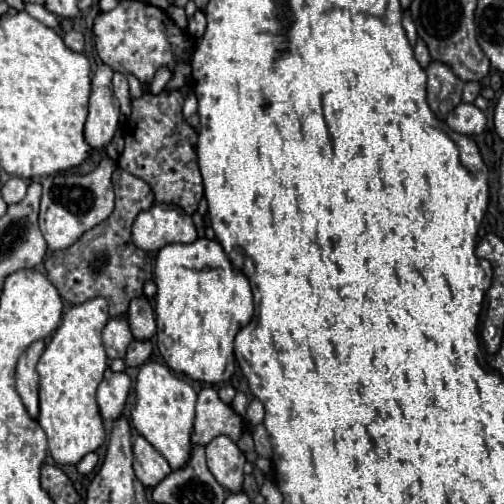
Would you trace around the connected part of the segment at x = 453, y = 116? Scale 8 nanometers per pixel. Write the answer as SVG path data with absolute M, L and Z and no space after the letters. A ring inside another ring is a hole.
M461 102L459 106L455 106L455 110L447 116L445 122L453 132L467 134L467 136L481 134L487 124L485 114L475 104L467 104L467 102Z

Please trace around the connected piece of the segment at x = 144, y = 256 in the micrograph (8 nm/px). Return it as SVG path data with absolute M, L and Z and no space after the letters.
M117 168L113 174L113 188L115 188L115 210L113 214L101 222L99 226L91 228L75 246L65 250L53 252L49 260L45 260L45 270L49 282L59 290L59 294L71 304L83 304L89 298L103 296L109 304L111 316L127 314L131 298L143 296L145 280L153 278L153 264L145 250L139 250L131 242L131 226L135 214L139 210L147 210L153 204L153 194L147 182L127 174L123 168Z

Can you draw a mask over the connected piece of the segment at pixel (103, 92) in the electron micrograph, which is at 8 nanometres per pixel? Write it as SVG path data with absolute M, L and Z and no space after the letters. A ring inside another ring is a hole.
M99 66L91 80L91 98L89 98L89 114L85 122L85 142L93 150L103 150L111 140L119 126L119 100L113 94L111 86L113 70L109 66Z

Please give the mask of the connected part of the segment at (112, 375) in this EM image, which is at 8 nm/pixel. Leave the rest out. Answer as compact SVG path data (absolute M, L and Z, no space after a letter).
M111 368L105 370L103 380L97 388L97 404L105 420L115 420L121 414L129 394L129 386L131 378L125 372L113 372Z

